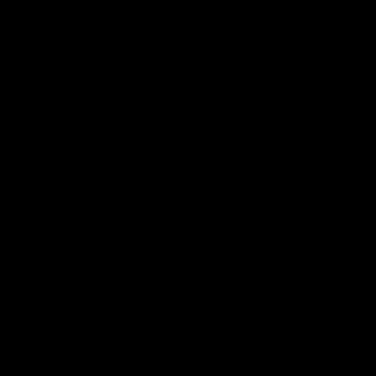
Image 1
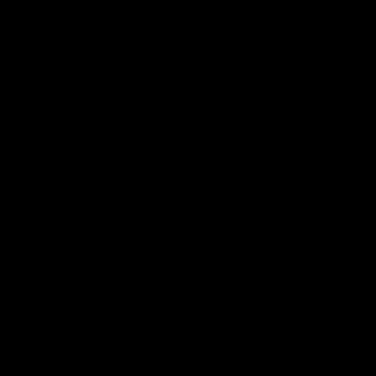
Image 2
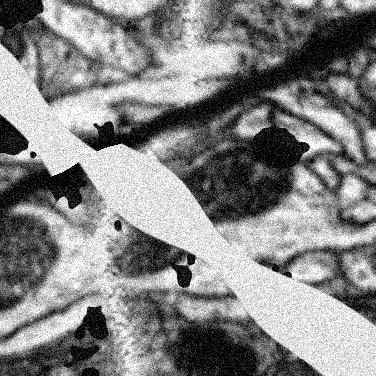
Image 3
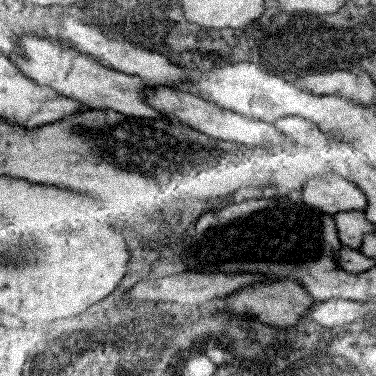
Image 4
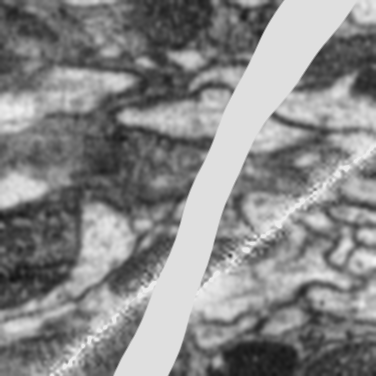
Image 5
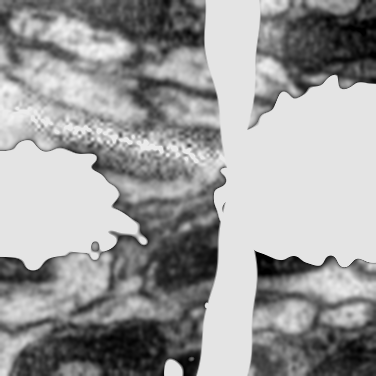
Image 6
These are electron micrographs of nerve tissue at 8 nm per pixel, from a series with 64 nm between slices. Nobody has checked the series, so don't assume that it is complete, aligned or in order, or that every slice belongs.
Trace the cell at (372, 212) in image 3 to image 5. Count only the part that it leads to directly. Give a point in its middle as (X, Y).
(364, 260)

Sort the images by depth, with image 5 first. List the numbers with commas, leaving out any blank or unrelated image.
5, 3, 6, 4

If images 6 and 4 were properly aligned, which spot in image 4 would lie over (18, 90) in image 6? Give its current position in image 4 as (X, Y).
(51, 96)

